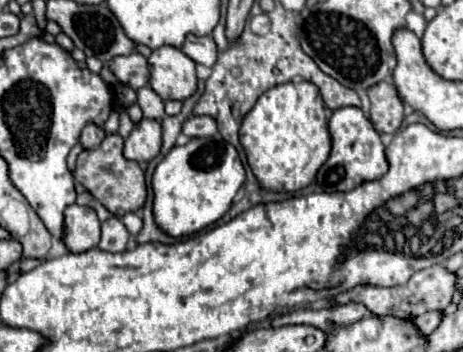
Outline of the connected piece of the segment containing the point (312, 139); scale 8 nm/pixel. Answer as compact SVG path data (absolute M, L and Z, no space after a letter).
M298 80L264 92L240 126L240 144L262 188L272 192L306 188L330 154L326 108L318 88L312 82Z

